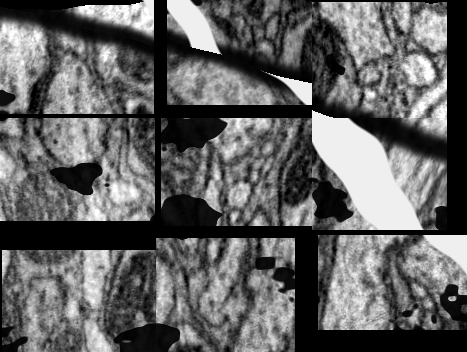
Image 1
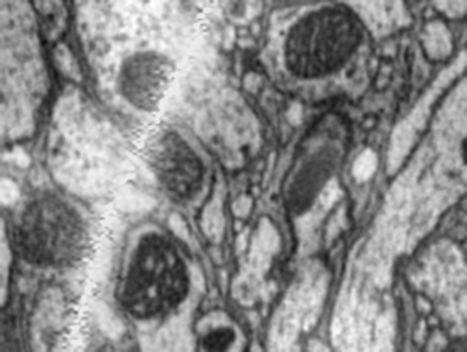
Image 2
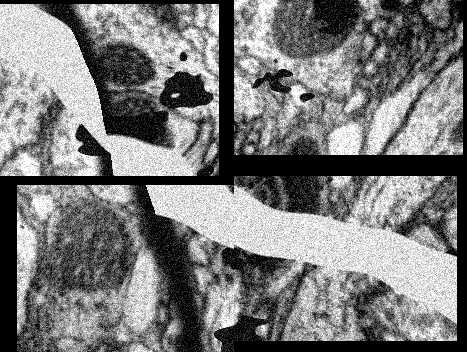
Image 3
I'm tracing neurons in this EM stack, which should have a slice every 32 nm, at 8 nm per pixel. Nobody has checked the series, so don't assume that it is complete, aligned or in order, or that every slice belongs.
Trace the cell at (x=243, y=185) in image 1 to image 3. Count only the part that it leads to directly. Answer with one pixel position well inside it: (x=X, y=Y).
(x=198, y=252)

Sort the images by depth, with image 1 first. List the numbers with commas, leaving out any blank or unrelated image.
1, 2, 3

